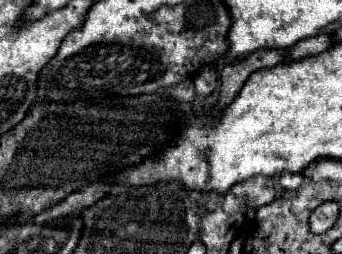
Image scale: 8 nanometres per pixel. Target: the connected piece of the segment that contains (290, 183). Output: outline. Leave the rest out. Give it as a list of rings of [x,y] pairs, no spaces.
[[[282,173],[282,177],[280,177],[280,185],[282,185],[282,189],[286,189],[286,191],[294,191],[298,185],[300,185],[300,181],[302,181],[302,173]]]

